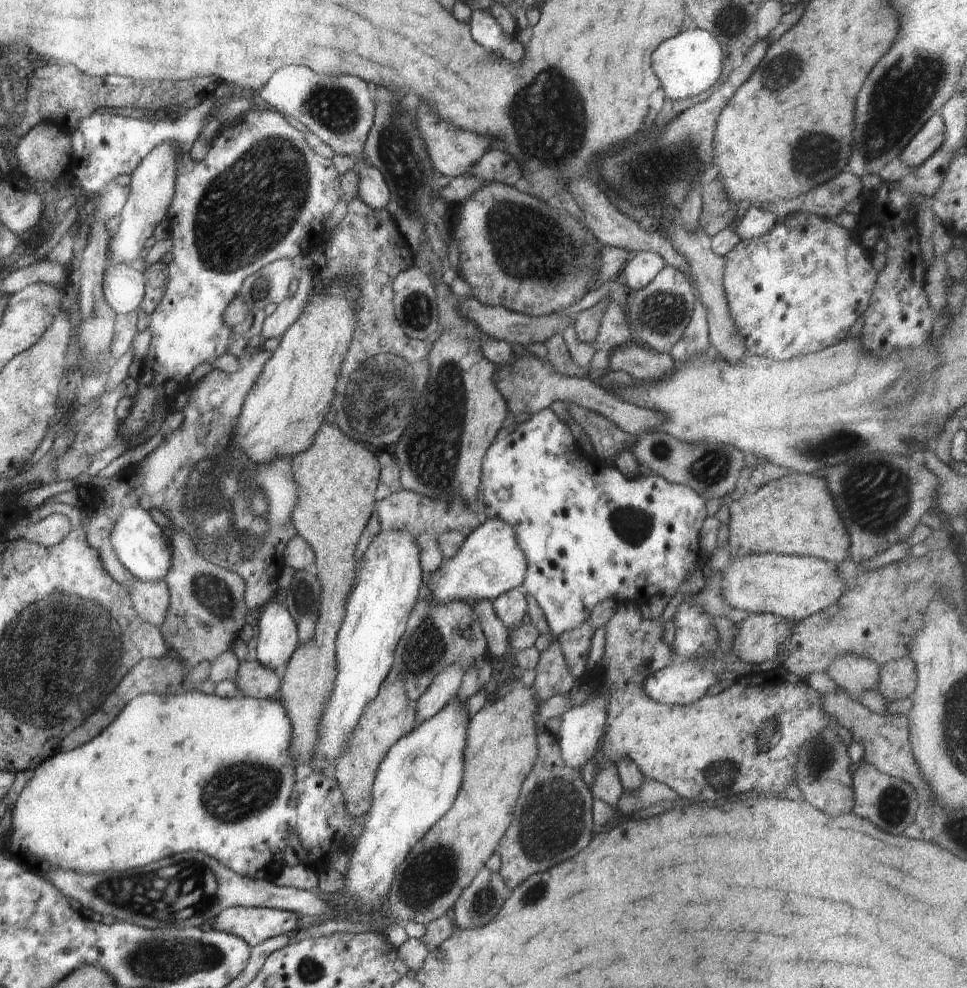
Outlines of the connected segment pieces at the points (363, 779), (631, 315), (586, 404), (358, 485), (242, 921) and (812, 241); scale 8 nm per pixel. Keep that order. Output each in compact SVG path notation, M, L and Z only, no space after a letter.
M388 676L378 689L378 694L365 706L358 725L347 741L345 752L334 763L334 776L342 792L344 810L355 821L362 819L372 804L372 784L376 770L386 757L388 750L400 738L417 728L416 702L407 697L403 682L396 676Z
M665 266L648 286L631 292L624 312L632 335L660 353L669 354L688 326L696 297L696 290L687 275L676 267Z
M531 354L524 358L517 357L517 360L508 367L497 366L493 379L497 389L505 398L509 413L512 416L534 415L549 408L554 401L562 400L562 402L582 406L591 412L610 419L622 431L630 435L652 433L667 420L663 413L625 401L603 387L593 384L588 378L561 375L553 370L550 363L546 364L546 362L534 358Z
M322 424L322 428L316 433L316 442L310 450L296 454L294 458L294 472L298 478L298 472L308 472L308 476L312 474L312 480L308 480L306 486L306 498L298 500L298 506L294 510L292 522L298 530L298 534L310 542L314 550L315 564L319 570L317 578L320 581L320 608L316 630L314 636L305 643L302 643L294 651L289 658L289 662L280 673L282 686L280 687L278 698L286 709L287 718L292 726L292 739L289 754L296 766L300 764L309 765L312 761L315 749L319 744L319 727L322 715L324 714L326 703L331 697L334 688L334 681L337 675L337 662L335 655L335 640L337 639L340 625L344 620L345 606L347 596L351 593L357 577L358 562L355 560L356 542L368 522L368 518L372 516L374 508L376 508L376 500L374 500L374 492L376 492L376 484L381 473L379 460L364 446L360 446L358 442L350 440L340 428Z
M234 906L222 910L212 924L214 931L242 938L252 948L280 934L293 935L298 920L294 912L278 908Z
M798 212L798 214L785 216L784 218L778 218L774 223L773 230L770 230L768 234L758 238L742 239L734 250L731 250L724 258L726 259L726 266L723 278L723 287L727 296L728 306L734 319L734 324L737 326L743 343L746 345L748 352L752 355L760 355L779 361L787 361L796 355L807 355L810 353L818 352L826 347L840 343L848 336L850 327L858 320L859 316L866 310L868 303L870 302L870 295L872 294L875 282L877 279L878 271L874 269L874 266L866 254L864 249L858 241L860 238L855 237L854 233L850 229L840 227L836 225L832 220L828 218L822 218L820 216L811 214L804 214L804 212Z

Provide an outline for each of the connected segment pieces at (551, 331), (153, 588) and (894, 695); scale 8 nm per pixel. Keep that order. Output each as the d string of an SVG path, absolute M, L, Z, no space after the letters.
M474 297L471 299L460 299L459 307L461 311L470 317L480 328L484 336L490 339L502 341L512 344L520 344L527 347L528 344L536 342L546 343L547 340L557 333L563 333L563 330L570 324L575 322L573 315L565 315L564 313L550 313L541 317L531 317L530 315L520 314L504 307L493 307L492 305L482 304Z
M131 576L128 589L141 618L151 625L160 625L170 600L167 583L152 584Z
M909 656L881 666L878 691L886 701L902 701L911 697L916 685L916 665Z

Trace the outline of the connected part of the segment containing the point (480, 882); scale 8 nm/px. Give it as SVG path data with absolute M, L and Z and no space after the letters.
M487 867L478 870L451 911L455 927L466 930L486 926L508 898L506 888L498 872L492 872Z

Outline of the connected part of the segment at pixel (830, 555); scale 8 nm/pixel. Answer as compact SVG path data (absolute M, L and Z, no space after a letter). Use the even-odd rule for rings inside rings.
M789 474L782 480L771 481L758 490L750 490L740 500L729 505L730 534L729 549L731 558L752 554L778 553L804 554L818 556L834 565L845 562L849 548L849 538L844 532L838 512L832 504L824 478L806 476L806 474ZM786 540L796 540L794 552L788 552Z

